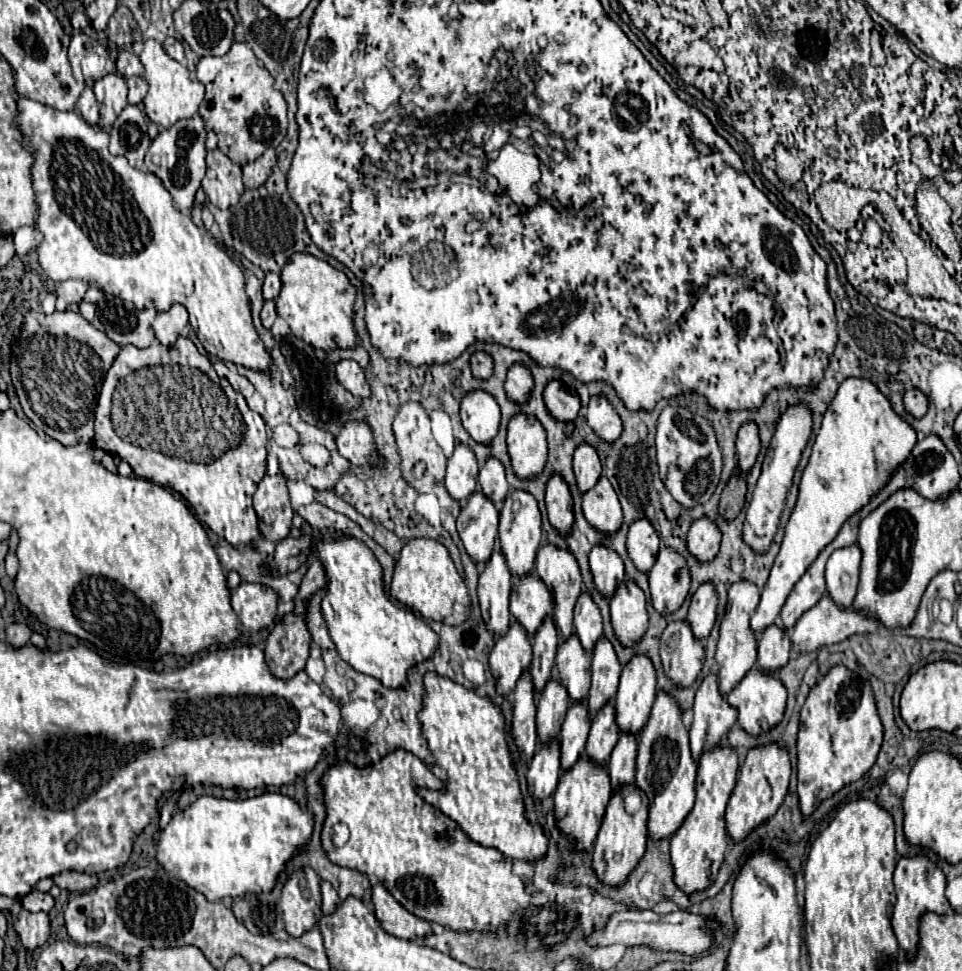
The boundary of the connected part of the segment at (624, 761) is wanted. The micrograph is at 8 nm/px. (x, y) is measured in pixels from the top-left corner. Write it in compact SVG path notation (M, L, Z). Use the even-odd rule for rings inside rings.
M622 732L612 756L608 760L608 774L612 790L618 790L622 784L634 782L634 758L638 752L638 738L632 732Z

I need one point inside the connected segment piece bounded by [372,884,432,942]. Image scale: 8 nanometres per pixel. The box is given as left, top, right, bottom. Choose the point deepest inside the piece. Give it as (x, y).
(395, 919)

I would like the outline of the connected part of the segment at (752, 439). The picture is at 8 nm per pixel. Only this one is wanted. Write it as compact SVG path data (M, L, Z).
M744 422L738 430L738 468L748 474L752 464L756 462L756 456L760 452L760 438L758 438L758 424L756 422Z

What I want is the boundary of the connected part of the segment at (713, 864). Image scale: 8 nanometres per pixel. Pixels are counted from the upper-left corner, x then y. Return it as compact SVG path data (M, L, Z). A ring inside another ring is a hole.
M716 746L714 750L706 750L698 762L696 774L696 802L694 808L688 812L680 828L670 838L670 858L674 866L674 882L686 892L692 894L696 890L708 888L724 860L724 852L728 848L728 834L726 834L726 804L730 792L736 782L738 772L738 754L736 748L730 746Z

